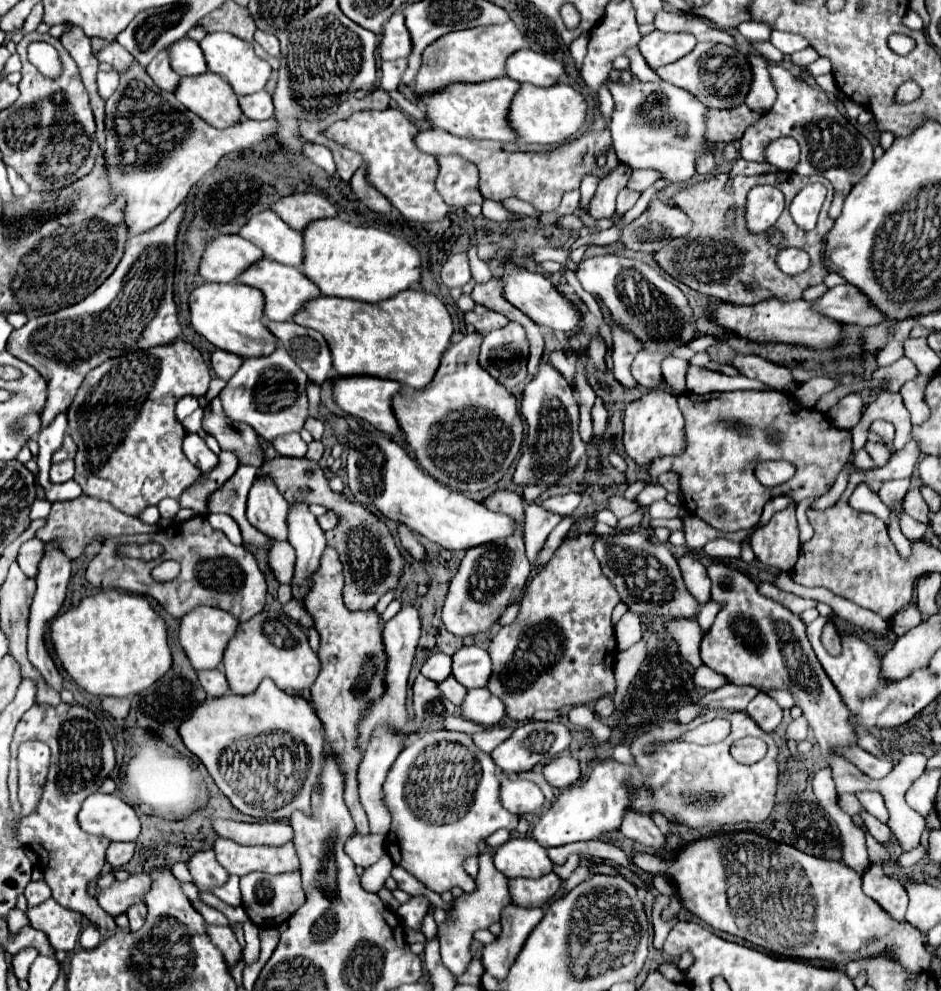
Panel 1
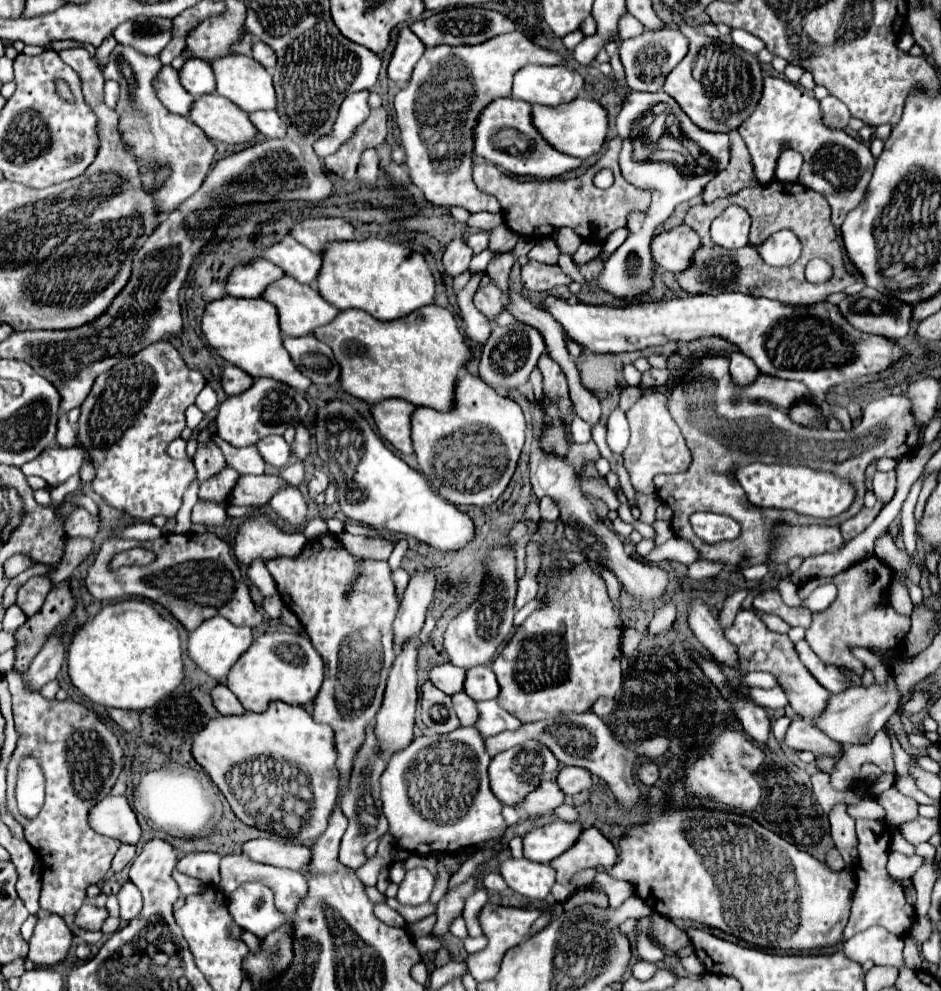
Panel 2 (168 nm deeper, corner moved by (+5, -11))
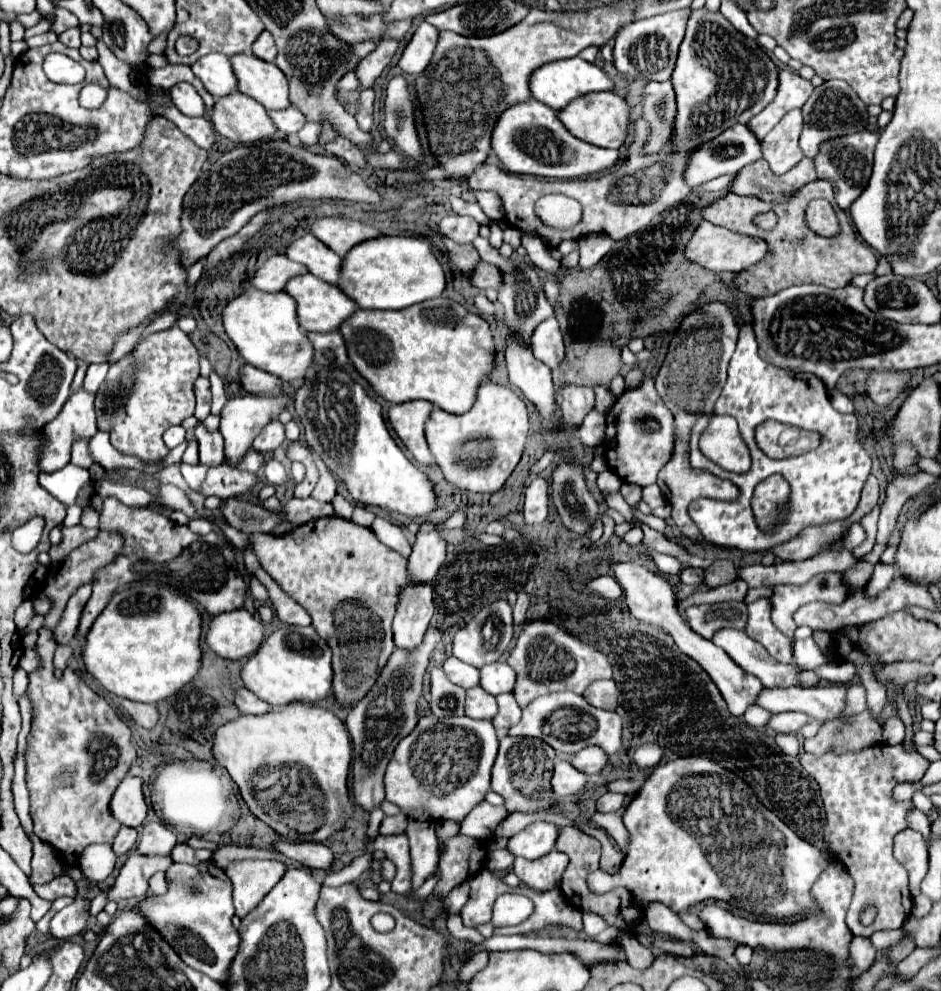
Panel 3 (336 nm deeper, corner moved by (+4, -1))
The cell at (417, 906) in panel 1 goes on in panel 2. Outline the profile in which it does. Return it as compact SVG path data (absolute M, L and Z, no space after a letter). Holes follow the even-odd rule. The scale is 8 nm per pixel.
M418 866L410 872L406 872L406 878L400 884L398 890L398 900L402 904L424 904L430 898L430 892L434 888L434 876L430 874L428 868Z

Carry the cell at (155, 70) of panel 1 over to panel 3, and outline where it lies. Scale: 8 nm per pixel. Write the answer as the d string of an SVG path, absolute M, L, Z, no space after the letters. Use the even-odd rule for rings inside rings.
M187 82L175 84L171 90L171 102L185 114L185 116L203 116L205 114L205 104L201 96L195 92L195 88Z

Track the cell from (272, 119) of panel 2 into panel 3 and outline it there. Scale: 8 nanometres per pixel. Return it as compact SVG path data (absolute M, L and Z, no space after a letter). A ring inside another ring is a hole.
M291 106L287 110L271 110L269 118L277 126L277 130L281 130L283 134L297 134L303 128L303 124L307 122L305 116Z

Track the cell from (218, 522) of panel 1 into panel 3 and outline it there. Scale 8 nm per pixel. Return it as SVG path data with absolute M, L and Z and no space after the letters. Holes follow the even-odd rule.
M181 464L181 472L183 472L183 478L187 480L187 484L199 492L199 486L203 484L203 478L207 474L207 468L197 464L197 466L189 466L189 464Z

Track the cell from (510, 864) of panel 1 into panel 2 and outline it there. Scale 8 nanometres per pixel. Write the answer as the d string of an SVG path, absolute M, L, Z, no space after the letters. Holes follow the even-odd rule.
M508 858L500 866L500 874L512 890L534 900L544 900L556 882L556 870L550 864L536 864L526 858Z

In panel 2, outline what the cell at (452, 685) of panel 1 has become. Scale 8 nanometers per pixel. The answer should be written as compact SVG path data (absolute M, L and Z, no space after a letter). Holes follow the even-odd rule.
M458 692L452 696L454 702L454 710L458 712L458 718L462 722L462 726L474 726L480 712L476 708L476 702L466 694L466 692Z

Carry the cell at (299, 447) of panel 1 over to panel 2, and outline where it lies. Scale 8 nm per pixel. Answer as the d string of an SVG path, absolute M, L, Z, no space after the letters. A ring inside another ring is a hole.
M266 436L256 444L256 448L262 458L274 468L284 468L290 460L290 446L282 436Z

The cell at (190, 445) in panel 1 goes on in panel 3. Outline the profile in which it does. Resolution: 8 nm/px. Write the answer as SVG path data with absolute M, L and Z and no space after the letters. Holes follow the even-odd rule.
M171 426L171 428L163 434L163 440L165 440L167 448L179 446L179 444L185 440L185 428L183 428L183 426Z

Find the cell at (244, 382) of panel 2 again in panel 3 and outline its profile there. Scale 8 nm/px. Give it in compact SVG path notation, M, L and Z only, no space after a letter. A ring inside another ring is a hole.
M251 364L241 366L239 370L239 382L249 394L275 394L279 392L279 378L263 372L259 368L253 368Z

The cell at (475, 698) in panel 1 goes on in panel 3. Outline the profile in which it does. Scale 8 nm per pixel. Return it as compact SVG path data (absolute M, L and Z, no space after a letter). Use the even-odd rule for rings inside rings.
M499 694L497 696L497 706L499 706L499 714L491 720L497 734L503 736L507 732L507 728L511 728L513 724L517 724L521 720L521 708L517 706L513 694Z

